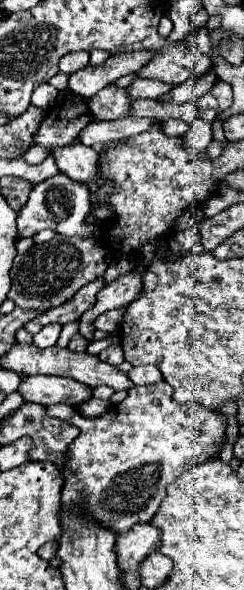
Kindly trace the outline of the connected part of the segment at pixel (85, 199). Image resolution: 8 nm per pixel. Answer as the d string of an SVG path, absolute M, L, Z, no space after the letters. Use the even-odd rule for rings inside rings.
M57 173L41 183L37 183L29 195L27 205L19 211L17 233L21 237L33 237L41 229L55 229L59 235L93 235L93 225L85 225L85 217L91 211L91 195L83 183L75 183L65 173Z

